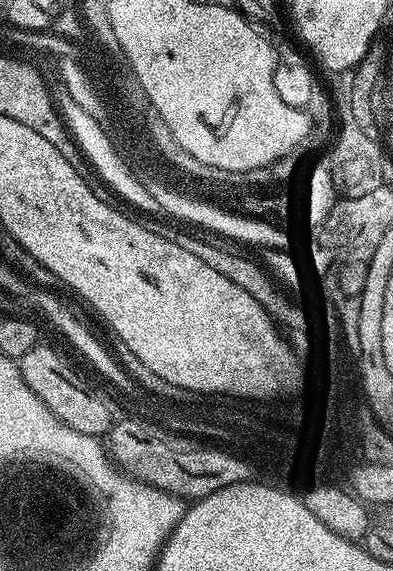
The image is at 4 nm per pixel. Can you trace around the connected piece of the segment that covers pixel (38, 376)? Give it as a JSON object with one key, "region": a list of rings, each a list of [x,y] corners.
{"region":[[[39,345],[28,349],[28,353],[24,353],[20,361],[20,366],[28,389],[32,389],[32,393],[36,393],[36,397],[40,397],[46,408],[60,422],[68,425],[68,429],[76,429],[76,433],[95,437],[105,436],[109,432],[112,418],[110,419],[110,411],[106,408],[105,401],[97,399],[88,388],[82,387],[77,373],[70,371],[69,365],[52,348]]]}

